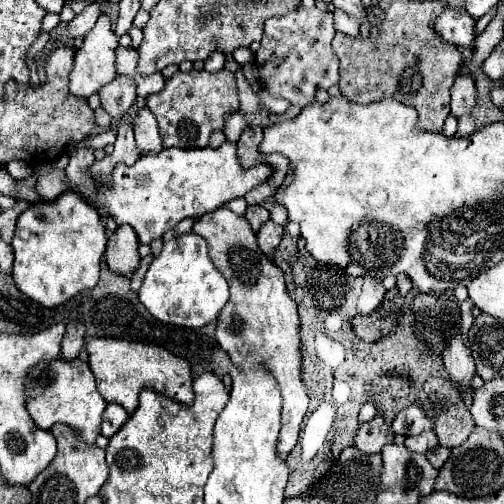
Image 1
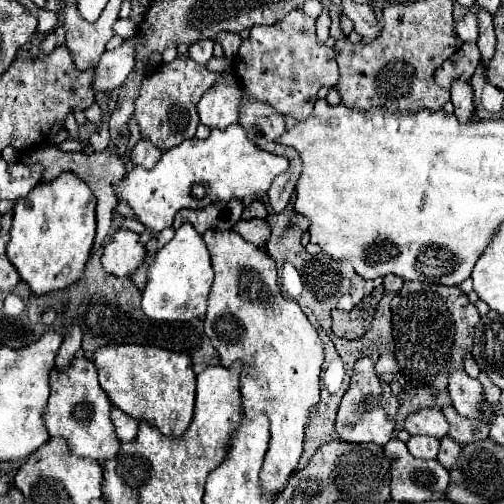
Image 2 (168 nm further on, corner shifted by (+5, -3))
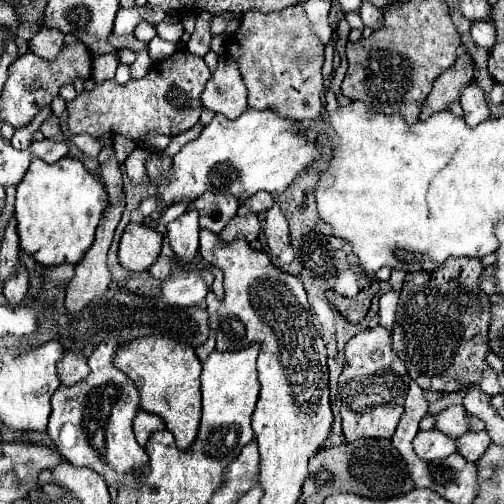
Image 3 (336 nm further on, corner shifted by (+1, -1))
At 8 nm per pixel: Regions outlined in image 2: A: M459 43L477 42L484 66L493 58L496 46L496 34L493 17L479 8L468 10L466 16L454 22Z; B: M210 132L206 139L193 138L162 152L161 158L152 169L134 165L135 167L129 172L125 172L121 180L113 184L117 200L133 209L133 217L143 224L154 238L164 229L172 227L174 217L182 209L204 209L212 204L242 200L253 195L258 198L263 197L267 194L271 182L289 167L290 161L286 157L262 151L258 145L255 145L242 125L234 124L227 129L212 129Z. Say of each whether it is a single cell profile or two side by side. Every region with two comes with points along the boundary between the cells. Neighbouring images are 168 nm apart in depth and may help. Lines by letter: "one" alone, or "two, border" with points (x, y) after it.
A: two, border (475, 9), (478, 28), (476, 41)
B: one

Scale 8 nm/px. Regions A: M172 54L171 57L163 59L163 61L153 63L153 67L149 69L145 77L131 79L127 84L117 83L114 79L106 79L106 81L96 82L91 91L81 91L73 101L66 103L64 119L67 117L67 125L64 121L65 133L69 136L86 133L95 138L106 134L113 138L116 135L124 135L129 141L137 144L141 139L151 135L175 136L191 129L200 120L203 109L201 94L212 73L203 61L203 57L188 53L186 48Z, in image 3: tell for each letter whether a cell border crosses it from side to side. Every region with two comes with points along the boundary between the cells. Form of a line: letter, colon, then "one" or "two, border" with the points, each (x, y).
A: one

